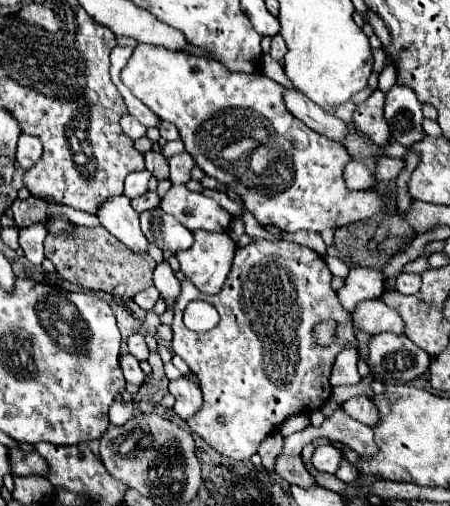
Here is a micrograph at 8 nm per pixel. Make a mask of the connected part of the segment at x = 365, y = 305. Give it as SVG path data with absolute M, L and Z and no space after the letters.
M381 298L361 302L351 316L353 316L353 326L369 334L381 334L381 332L391 332L397 336L405 334L403 318L399 318L399 312L387 306Z

